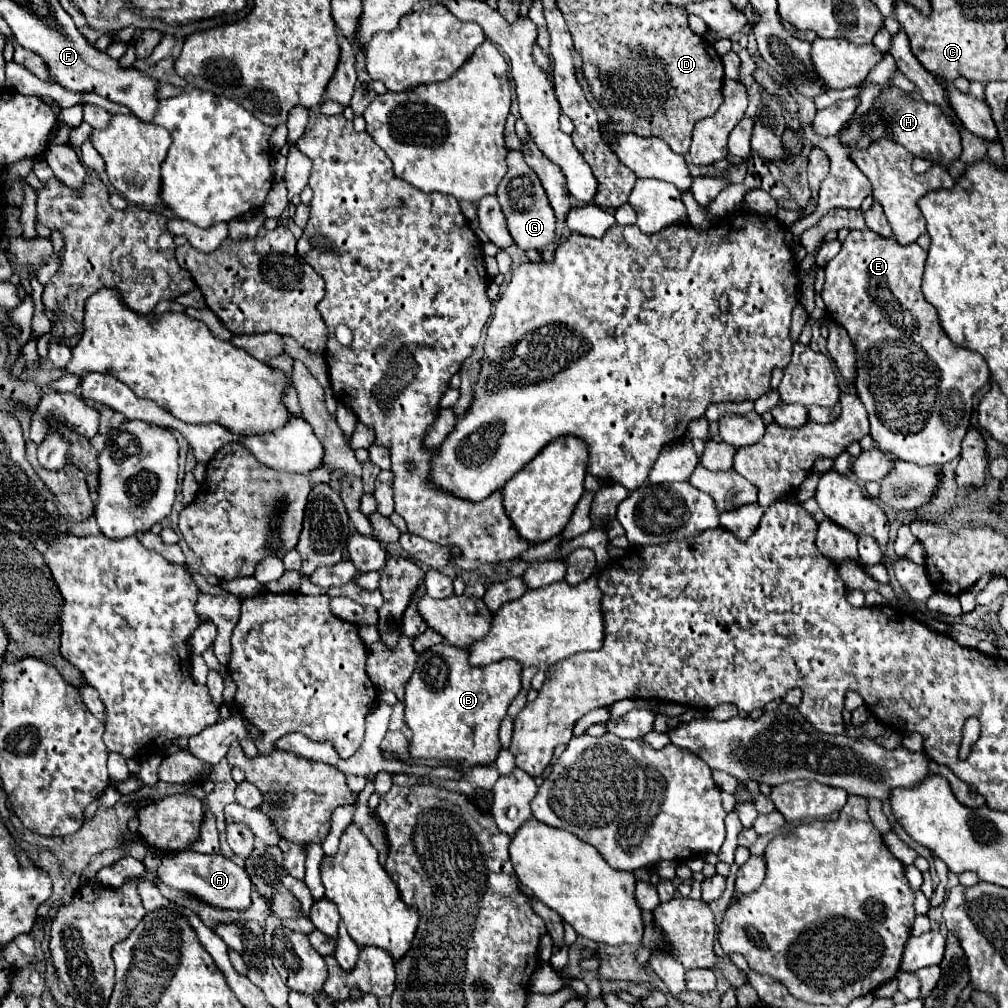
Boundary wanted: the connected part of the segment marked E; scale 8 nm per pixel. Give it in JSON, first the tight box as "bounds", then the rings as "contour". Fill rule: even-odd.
{"bounds":[822,230,990,466],"contour":[[[850,230],[848,238],[842,242],[842,250],[838,252],[838,256],[834,256],[828,264],[826,264],[826,284],[822,290],[822,300],[826,304],[828,314],[832,316],[834,322],[838,322],[840,326],[844,326],[848,330],[848,336],[856,348],[856,392],[860,402],[864,404],[864,408],[868,410],[868,418],[870,418],[870,436],[874,438],[874,444],[880,452],[890,454],[902,462],[912,462],[918,466],[938,466],[938,464],[946,464],[950,460],[954,460],[956,456],[960,456],[960,442],[964,438],[964,434],[968,432],[970,426],[970,416],[972,416],[972,396],[978,388],[982,388],[988,380],[990,380],[990,370],[986,366],[986,360],[978,354],[972,352],[968,348],[956,346],[950,342],[950,338],[946,336],[946,332],[942,330],[940,322],[938,322],[938,312],[932,304],[926,302],[924,294],[922,294],[922,270],[924,270],[924,260],[926,260],[926,252],[918,246],[918,244],[908,244],[902,246],[896,242],[896,238],[884,238],[872,230]]]}

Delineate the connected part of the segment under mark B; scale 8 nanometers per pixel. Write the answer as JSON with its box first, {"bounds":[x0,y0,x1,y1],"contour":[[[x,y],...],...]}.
{"bounds":[406,642,522,766],"contour":[[[440,642],[424,650],[418,658],[416,670],[406,686],[406,726],[412,730],[410,740],[410,754],[414,758],[436,758],[436,760],[452,760],[452,762],[468,762],[470,766],[476,764],[490,764],[496,760],[500,752],[498,742],[498,728],[510,702],[520,692],[520,674],[522,664],[508,658],[488,666],[470,666],[468,664],[468,650],[456,648],[448,642]]]}

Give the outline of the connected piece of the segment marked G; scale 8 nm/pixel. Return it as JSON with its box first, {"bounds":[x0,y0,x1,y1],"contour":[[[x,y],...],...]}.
{"bounds":[498,150,556,250],"contour":[[[520,150],[508,152],[508,172],[498,186],[498,200],[508,220],[508,230],[520,250],[542,250],[556,238],[556,216],[536,174],[526,166]]]}

